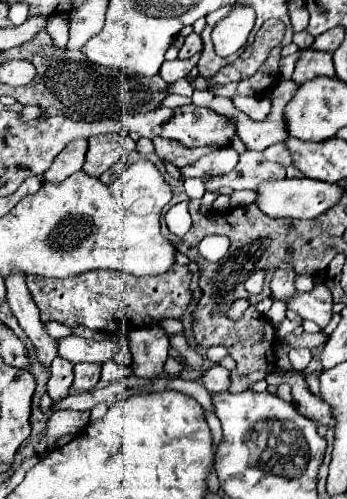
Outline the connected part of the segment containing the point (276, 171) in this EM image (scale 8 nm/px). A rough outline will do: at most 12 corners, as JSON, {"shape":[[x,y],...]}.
{"shape":[[243,152],[225,176],[209,180],[211,192],[253,190],[279,180],[285,168],[261,152]]}

